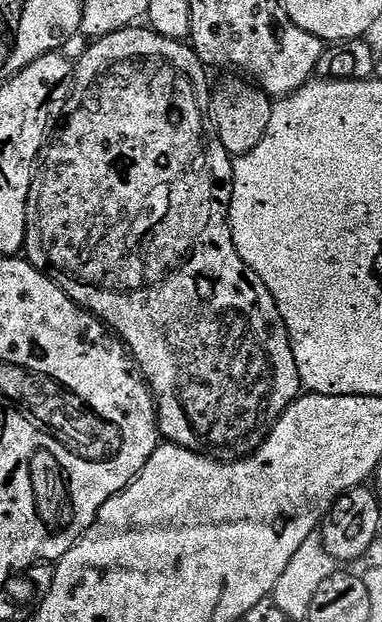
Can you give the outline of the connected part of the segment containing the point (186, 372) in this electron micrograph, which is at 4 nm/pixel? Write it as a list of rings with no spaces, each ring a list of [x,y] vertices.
[[[148,27],[121,29],[118,33],[96,38],[90,45],[93,46],[80,54],[75,65],[71,98],[73,114],[62,127],[61,134],[46,144],[33,171],[25,212],[24,256],[37,270],[48,275],[75,304],[104,321],[124,341],[149,384],[157,406],[157,428],[168,444],[217,459],[250,456],[267,440],[274,423],[297,400],[303,386],[299,367],[295,367],[289,332],[271,291],[267,291],[267,283],[263,283],[263,279],[239,259],[239,251],[235,251],[229,226],[234,158],[221,145],[207,120],[211,109],[211,84],[205,74],[208,73],[207,67],[185,41],[172,41]]]

